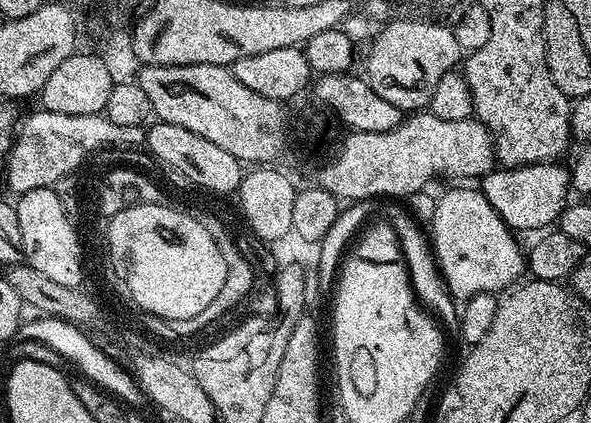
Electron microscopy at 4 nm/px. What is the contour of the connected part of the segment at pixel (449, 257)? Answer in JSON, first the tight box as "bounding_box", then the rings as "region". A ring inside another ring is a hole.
{"bounding_box":[428,188,524,303],"region":[[[481,188],[450,189],[439,196],[435,215],[428,223],[428,237],[446,288],[459,302],[465,303],[477,293],[501,294],[524,273],[524,249],[518,246],[515,230],[488,203]]]}

